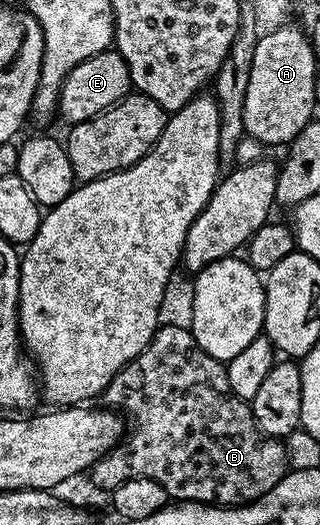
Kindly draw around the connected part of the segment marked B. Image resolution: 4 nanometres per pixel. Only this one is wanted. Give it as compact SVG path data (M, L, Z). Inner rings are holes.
M159 324L158 330L154 332L154 337L148 343L148 347L144 347L144 351L140 351L140 355L136 355L136 359L129 361L114 376L112 383L108 383L104 400L106 400L105 404L107 406L121 411L127 418L129 418L128 416L134 417L134 430L131 433L129 430L125 434L124 439L119 441L113 449L108 450L88 471L88 478L90 477L91 483L96 488L103 489L106 495L113 494L114 489L120 487L120 483L128 483L128 479L144 479L147 477L156 483L160 483L160 487L164 487L167 498L173 499L175 502L197 503L215 507L237 507L254 501L257 497L262 497L268 491L272 491L272 487L276 487L276 483L280 483L280 479L288 471L288 450L285 444L279 438L266 437L258 430L254 413L250 410L250 402L240 399L232 391L232 387L226 378L225 364L216 359L212 359L212 355L204 352L200 347L200 343L196 343L194 334L190 332L185 324Z

